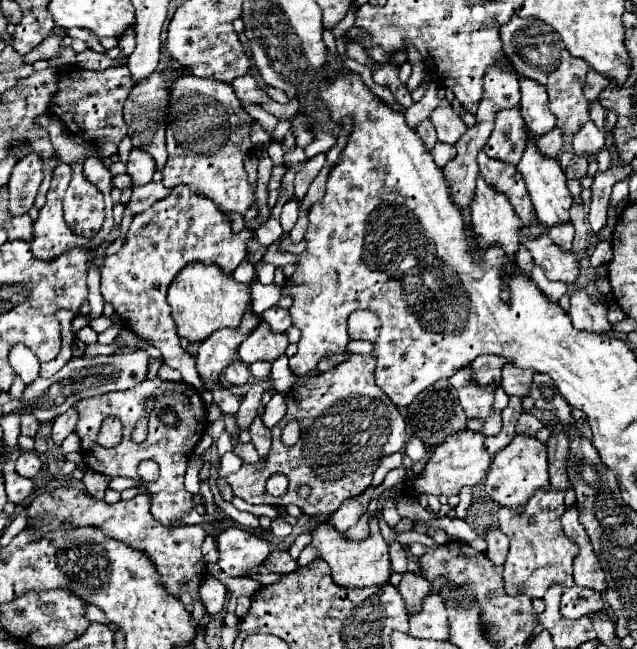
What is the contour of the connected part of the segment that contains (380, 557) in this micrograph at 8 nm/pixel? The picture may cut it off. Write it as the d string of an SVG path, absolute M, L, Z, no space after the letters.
M371 520L369 526L371 526L371 536L361 542L343 540L341 532L337 532L335 528L331 528L325 522L319 524L317 530L313 532L311 544L317 546L319 556L331 566L331 578L333 578L333 582L337 582L337 586L361 588L361 586L381 586L381 584L389 582L389 576L393 574L391 560L389 560L389 546L379 532L377 520Z

